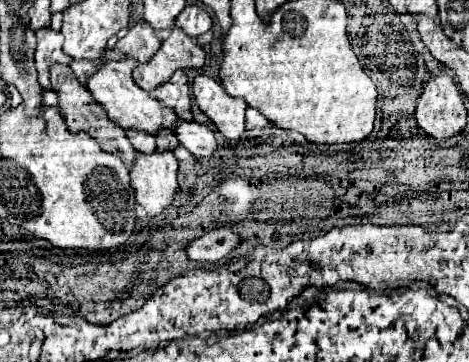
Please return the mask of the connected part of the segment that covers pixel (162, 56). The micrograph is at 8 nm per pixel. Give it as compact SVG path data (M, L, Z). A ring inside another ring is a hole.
M172 29L170 37L160 45L154 59L136 67L134 81L144 91L154 91L158 85L166 83L178 69L202 69L202 65L204 51L198 49L198 43L182 29Z

